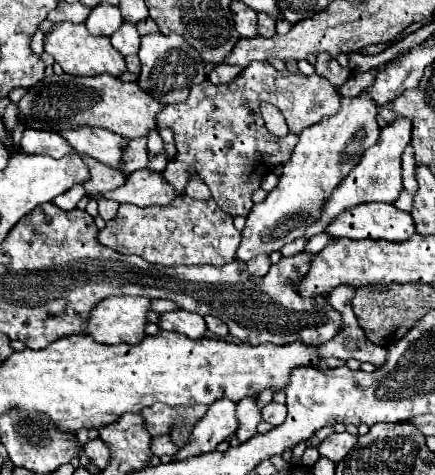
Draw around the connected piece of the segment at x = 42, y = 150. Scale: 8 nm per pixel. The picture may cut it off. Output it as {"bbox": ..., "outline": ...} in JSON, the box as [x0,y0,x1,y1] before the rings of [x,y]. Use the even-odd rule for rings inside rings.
{"bbox":[20,128,72,158],"outline":[[[26,128],[22,132],[20,150],[24,154],[48,154],[54,158],[62,158],[68,152],[72,152],[70,144],[66,144],[66,140],[62,140],[62,136],[58,132],[30,130],[30,128]]]}

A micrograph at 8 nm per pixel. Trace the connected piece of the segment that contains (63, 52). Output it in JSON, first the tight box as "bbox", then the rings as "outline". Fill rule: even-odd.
{"bbox":[44,22,126,76],"outline":[[[72,22],[54,24],[52,30],[46,34],[44,50],[54,56],[54,60],[62,66],[66,74],[72,76],[98,76],[98,74],[120,76],[126,70],[124,56],[110,44],[110,38],[92,36],[84,24],[72,24]]]}

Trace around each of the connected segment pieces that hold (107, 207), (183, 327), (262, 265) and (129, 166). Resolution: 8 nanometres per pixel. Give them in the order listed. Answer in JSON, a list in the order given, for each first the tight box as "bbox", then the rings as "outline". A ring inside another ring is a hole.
[{"bbox":[98,200,120,222],"outline":[[[98,200],[98,212],[100,212],[100,216],[102,216],[106,222],[116,216],[118,206],[120,206],[120,204],[114,202],[114,200]]]},{"bbox":[158,310,208,338],"outline":[[[174,310],[174,312],[162,314],[158,326],[162,330],[178,332],[178,334],[184,334],[188,338],[204,338],[204,334],[208,330],[206,322],[200,314],[186,312],[186,310]]]},{"bbox":[248,256,270,278],"outline":[[[256,256],[254,260],[250,260],[248,264],[248,272],[256,278],[262,278],[268,270],[270,270],[270,258],[268,256]]]},{"bbox":[124,138,146,172],"outline":[[[136,138],[136,140],[130,140],[128,144],[128,152],[124,156],[124,168],[128,172],[136,172],[140,168],[146,168],[146,138]]]}]

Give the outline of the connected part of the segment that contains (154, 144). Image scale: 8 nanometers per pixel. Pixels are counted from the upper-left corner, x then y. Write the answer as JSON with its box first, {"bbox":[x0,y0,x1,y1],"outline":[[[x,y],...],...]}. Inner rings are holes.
{"bbox":[148,128,162,154],"outline":[[[154,128],[150,134],[148,134],[148,152],[150,154],[158,154],[158,152],[162,152],[162,136],[160,136],[160,132],[158,132],[158,128]]]}

